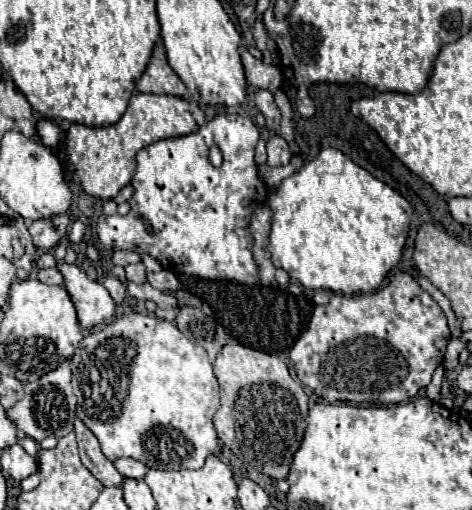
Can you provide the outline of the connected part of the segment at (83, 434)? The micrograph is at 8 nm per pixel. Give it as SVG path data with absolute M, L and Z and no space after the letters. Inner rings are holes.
M80 418L74 420L74 434L78 438L82 464L90 470L90 474L104 486L120 486L124 476L120 476L118 470L114 468L114 464L102 454L96 436L84 426L84 422Z

